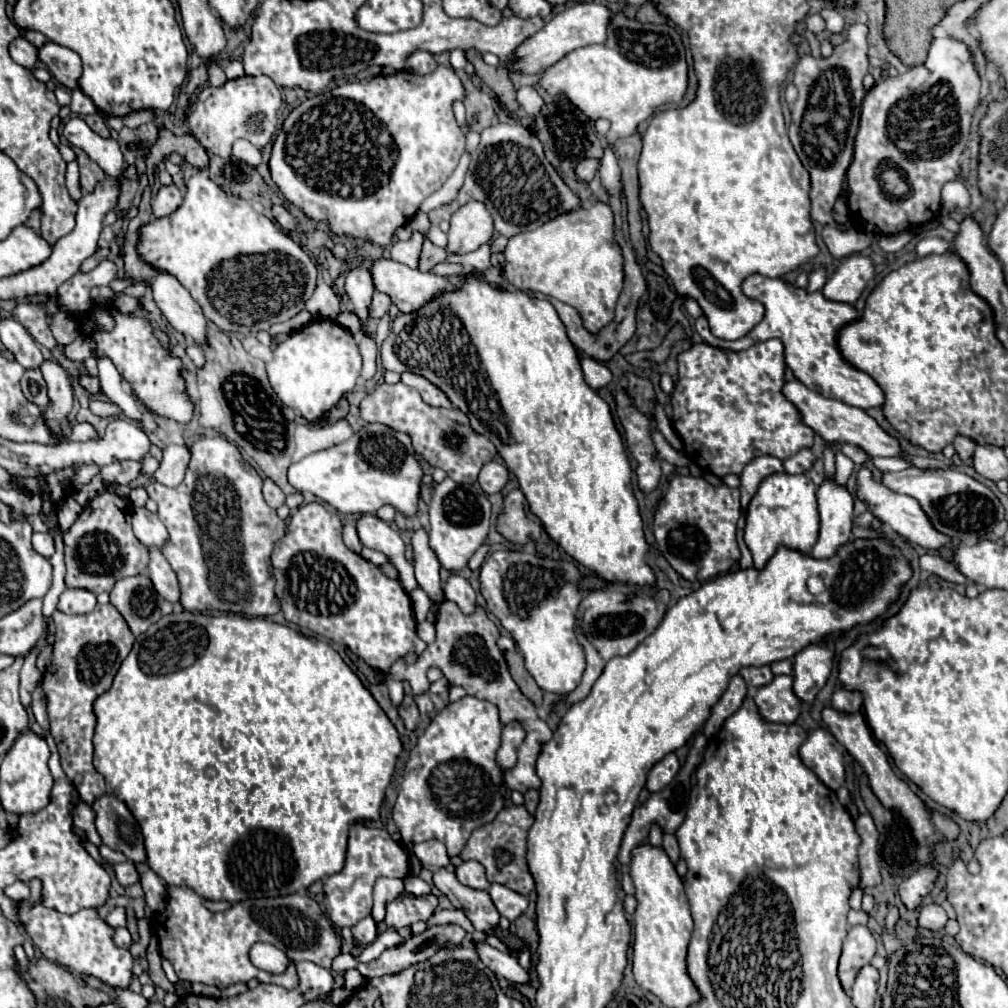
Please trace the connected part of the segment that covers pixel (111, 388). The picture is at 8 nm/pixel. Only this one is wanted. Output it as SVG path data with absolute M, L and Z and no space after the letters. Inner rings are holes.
M99 358L99 380L101 380L101 388L107 394L107 398L111 402L115 402L129 420L141 424L143 410L133 400L127 386L121 382L119 372L117 372L117 368L113 366L113 362L109 358Z

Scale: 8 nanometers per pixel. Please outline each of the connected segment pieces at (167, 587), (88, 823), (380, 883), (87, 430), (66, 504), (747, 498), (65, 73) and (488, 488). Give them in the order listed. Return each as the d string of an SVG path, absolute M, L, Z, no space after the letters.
M151 548L149 558L151 558L149 560L149 578L151 578L157 594L169 602L177 602L181 596L177 574L173 572L173 568L169 566L169 562L165 560L165 556L161 554L159 548Z
M79 802L79 804L73 808L73 824L75 824L77 828L85 830L87 836L89 836L89 840L91 840L95 846L99 846L99 844L101 844L101 838L99 838L95 826L93 826L93 820L95 820L95 812L93 812L87 804Z
M379 878L373 890L373 920L379 924L385 918L385 906L403 894L403 880L399 878Z
M83 422L83 424L75 424L71 428L71 440L77 440L77 442L85 442L85 440L91 440L91 438L97 438L97 432L91 424Z
M63 500L63 504L59 504L57 516L59 516L59 526L63 532L67 532L71 528L71 524L77 520L77 516L81 514L81 508L77 508L77 504L73 500Z
M759 456L759 458L755 458L753 462L749 462L743 468L743 472L741 472L741 486L739 486L739 490L741 490L741 508L743 510L751 502L751 498L757 492L759 484L767 476L777 474L777 472L785 472L785 468L783 468L783 462L773 458L773 456Z
M49 42L39 50L39 60L49 68L49 72L55 76L55 80L61 86L69 90L75 90L79 86L77 82L83 72L83 66L81 66L81 58L73 50Z
M491 460L481 468L477 482L483 488L483 492L487 492L487 494L501 492L503 486L507 484L507 468L503 464L499 464L497 460Z

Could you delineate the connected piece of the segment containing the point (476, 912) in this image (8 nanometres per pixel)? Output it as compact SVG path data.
M439 868L433 872L433 884L451 900L451 904L465 912L475 930L491 930L499 924L499 912L483 890L473 890L455 878L455 874Z

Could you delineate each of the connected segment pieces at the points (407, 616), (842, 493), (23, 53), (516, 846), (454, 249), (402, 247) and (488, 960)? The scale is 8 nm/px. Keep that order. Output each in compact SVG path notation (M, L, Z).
M323 504L299 506L287 534L271 552L275 594L287 622L343 644L373 670L387 672L397 658L409 652L421 654L427 644L415 632L411 598L401 582L387 578L379 566L349 550L341 540L341 528L341 518Z
M825 480L817 490L817 502L821 532L811 556L823 560L827 556L835 556L835 552L839 552L839 548L851 540L853 498L845 486L837 486L833 480Z
M23 36L15 38L15 40L9 44L9 54L11 54L11 58L13 58L17 64L21 64L23 68L33 68L35 62L37 62L37 48L35 48L31 42L27 42Z
M525 806L503 808L491 824L485 824L471 834L465 850L461 852L461 858L481 862L487 870L489 882L499 882L523 896L529 896L529 892L535 888L535 882L525 862L525 850L527 850L525 842L527 842L527 830L531 828L531 824L533 824L533 816L525 810Z
M467 202L453 218L447 232L449 254L469 254L481 244L489 242L493 234L493 220L483 202Z
M413 232L413 236L405 242L395 242L391 246L391 258L395 262L401 262L409 268L417 268L419 266L419 254L421 254L421 246L423 246L423 236L419 232Z
M483 940L481 942L473 942L473 948L475 948L477 956L483 960L483 964L487 964L487 968L491 968L495 974L501 974L509 982L517 982L517 984L529 982L527 970L523 970L513 956L499 952L497 948L489 946Z

